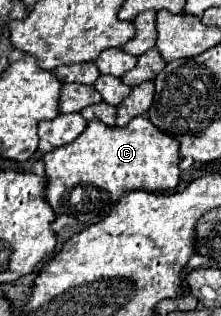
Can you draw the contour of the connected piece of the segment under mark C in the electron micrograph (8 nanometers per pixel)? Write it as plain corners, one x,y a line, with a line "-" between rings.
136,116
124,128
108,128
98,120
90,122
86,130
72,142
60,148
54,148
50,154
42,156
46,164
48,188
46,200
54,208
56,214
78,216
78,220
94,224
100,222
108,212
118,204
120,196
132,190
148,190
148,192
166,192
174,190
180,182
180,146
172,136
160,132
146,116

